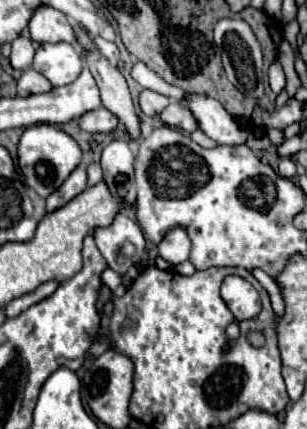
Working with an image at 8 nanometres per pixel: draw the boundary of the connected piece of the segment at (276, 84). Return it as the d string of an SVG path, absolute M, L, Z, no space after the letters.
M277 60L269 68L269 86L275 94L279 94L285 88L285 74L283 74L283 68Z

